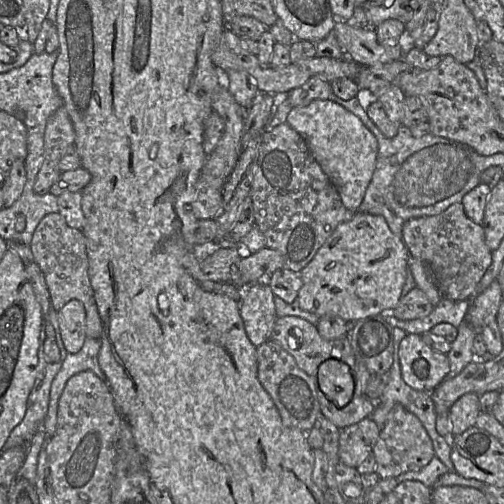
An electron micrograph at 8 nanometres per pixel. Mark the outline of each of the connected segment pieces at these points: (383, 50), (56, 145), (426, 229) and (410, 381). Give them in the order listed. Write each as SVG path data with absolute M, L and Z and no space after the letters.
M336 22L333 32L345 55L359 65L388 63L404 57L401 43L387 45L380 42L373 28L357 29L346 22Z
M60 106L48 119L44 135L43 163L33 190L45 194L59 179L59 162L66 151L75 147L75 130L66 108Z
M454 203L440 214L420 216L407 220L402 228L402 240L410 258L424 262L431 270L442 298L451 301L469 300L474 297L476 287L491 264L492 251L485 242L481 224L474 223L465 213L464 207Z
M407 334L398 355L404 382L417 391L432 392L450 370L447 356L427 346L419 334Z

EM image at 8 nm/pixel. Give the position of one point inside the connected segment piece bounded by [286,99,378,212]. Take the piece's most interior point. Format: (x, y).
(346, 150)

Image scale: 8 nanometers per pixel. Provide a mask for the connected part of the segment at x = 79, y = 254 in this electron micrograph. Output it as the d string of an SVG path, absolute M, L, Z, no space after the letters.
M50 213L39 222L29 247L34 261L44 275L54 310L59 311L73 299L80 301L86 312L86 336L100 339L103 324L88 275L86 239L82 231L70 227L60 213Z

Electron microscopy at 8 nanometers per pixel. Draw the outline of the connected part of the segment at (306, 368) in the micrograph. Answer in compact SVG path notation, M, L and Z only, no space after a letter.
M297 316L277 317L272 331L271 339L276 341L296 361L297 366L307 375L316 378L320 364L330 358L338 358L347 364L353 372L356 367L356 358L352 351L347 335L328 341L321 337L317 326Z

